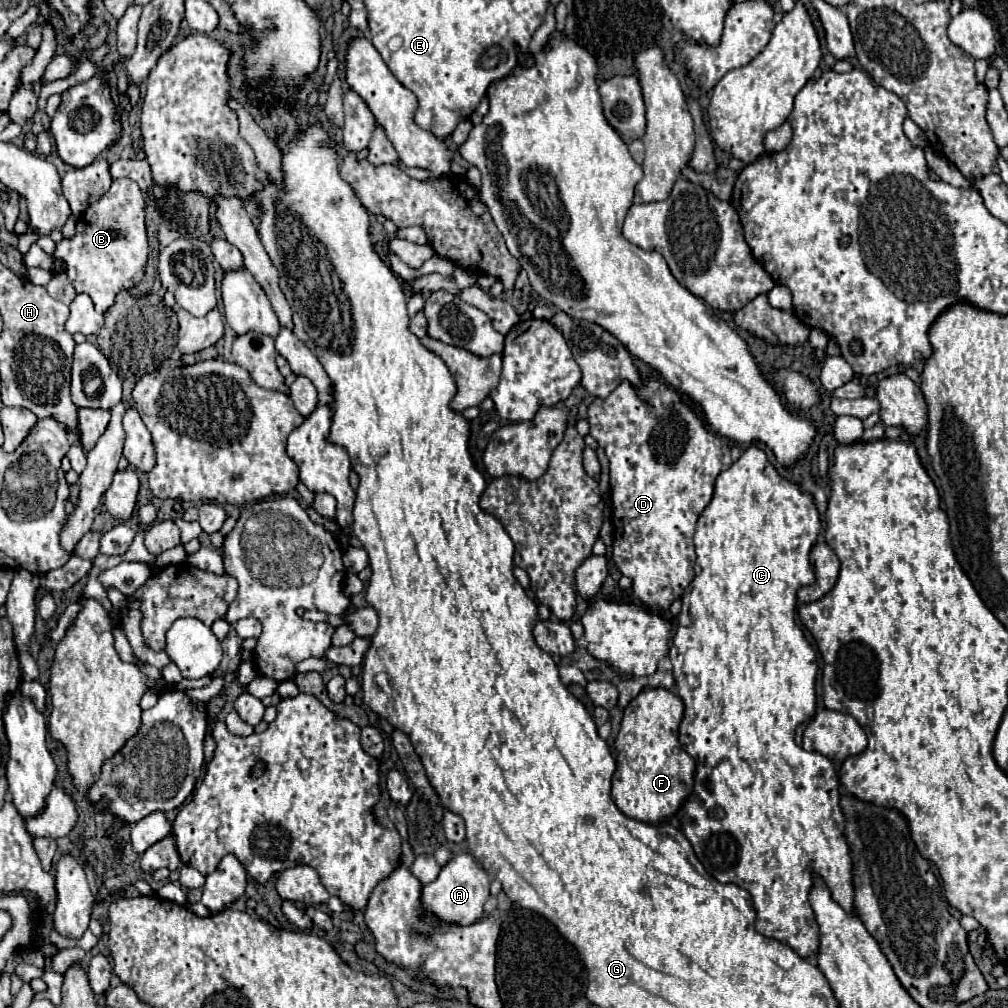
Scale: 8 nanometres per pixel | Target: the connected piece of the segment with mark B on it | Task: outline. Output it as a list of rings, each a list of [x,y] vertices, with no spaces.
[[[118,178],[110,190],[80,216],[76,234],[56,244],[54,256],[64,260],[68,280],[76,294],[88,294],[100,314],[112,306],[120,290],[132,290],[144,278],[148,256],[144,208],[146,200],[138,184],[130,178]]]

